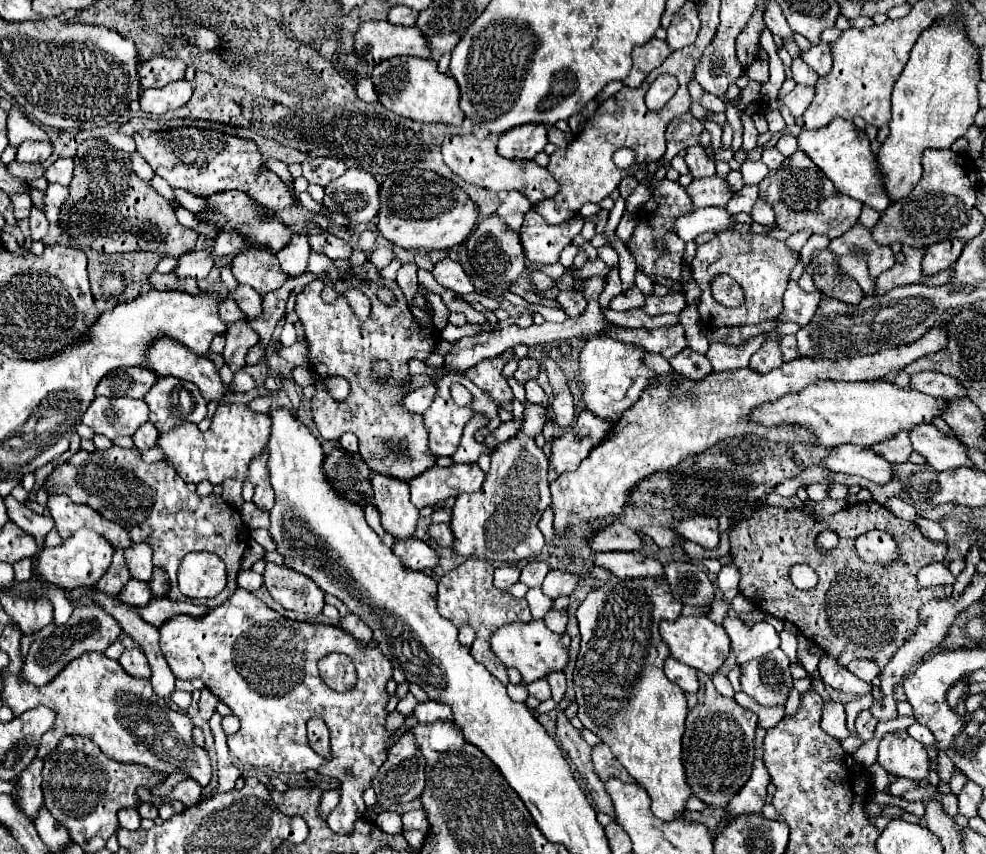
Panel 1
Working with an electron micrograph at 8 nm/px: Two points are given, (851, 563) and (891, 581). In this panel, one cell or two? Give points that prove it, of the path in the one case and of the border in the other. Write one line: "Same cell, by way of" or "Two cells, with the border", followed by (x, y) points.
Same cell, by way of (892, 579)

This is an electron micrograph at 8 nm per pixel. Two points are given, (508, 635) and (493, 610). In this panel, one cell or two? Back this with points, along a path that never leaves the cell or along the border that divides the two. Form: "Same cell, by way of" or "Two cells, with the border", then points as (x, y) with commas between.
Two cells, with the border (507, 668), (492, 651), (490, 639), (493, 632), (496, 632), (504, 625), (515, 622), (529, 623), (533, 620)

